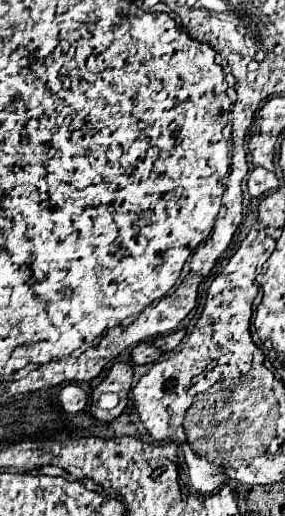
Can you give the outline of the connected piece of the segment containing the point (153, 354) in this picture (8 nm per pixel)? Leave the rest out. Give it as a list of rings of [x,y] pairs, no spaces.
[[[138,344],[130,356],[134,364],[150,364],[150,362],[156,362],[162,356],[162,352],[150,344]]]

